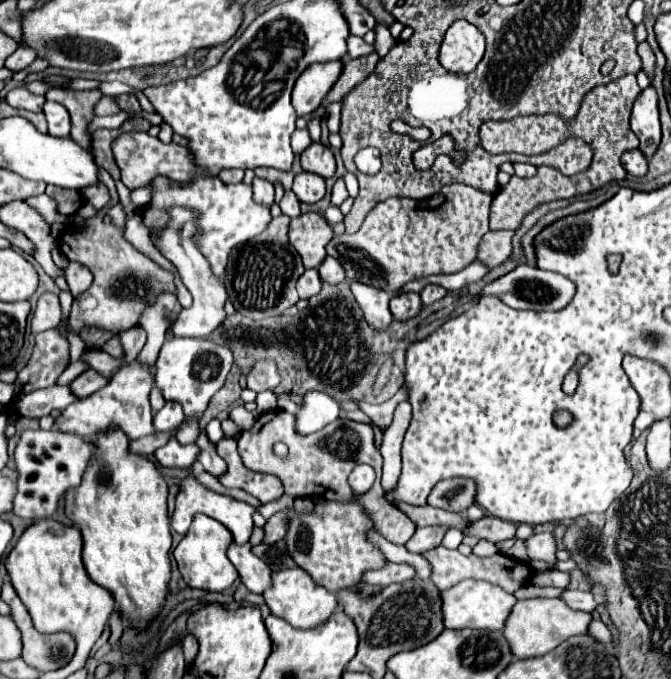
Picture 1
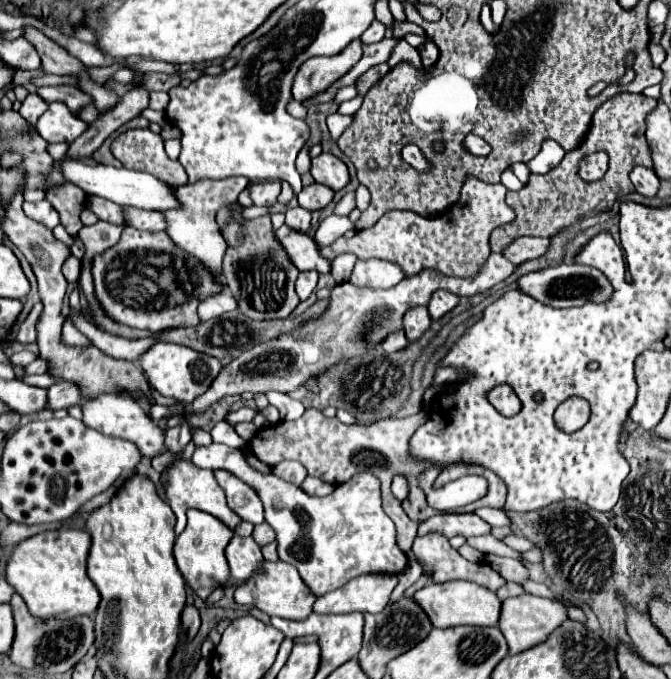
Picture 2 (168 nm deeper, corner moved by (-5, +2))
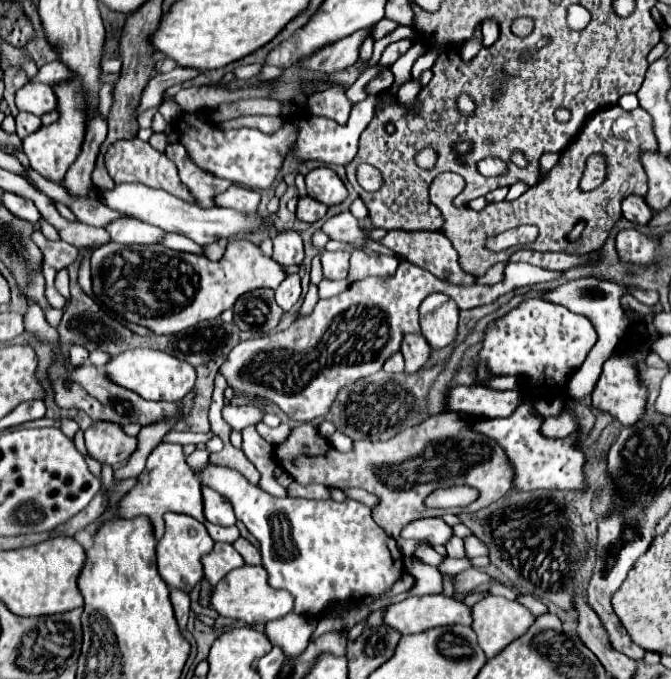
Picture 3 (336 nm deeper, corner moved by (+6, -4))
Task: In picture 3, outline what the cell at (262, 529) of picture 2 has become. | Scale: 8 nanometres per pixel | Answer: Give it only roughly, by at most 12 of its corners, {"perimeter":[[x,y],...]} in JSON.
{"perimeter":[[239,537],[233,547],[247,565],[261,565],[261,553]]}

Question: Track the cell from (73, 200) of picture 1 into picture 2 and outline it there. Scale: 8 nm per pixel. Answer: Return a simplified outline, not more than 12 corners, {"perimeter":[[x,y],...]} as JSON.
{"perimeter":[[66,183],[46,193],[64,229],[82,229],[80,213],[88,195]]}

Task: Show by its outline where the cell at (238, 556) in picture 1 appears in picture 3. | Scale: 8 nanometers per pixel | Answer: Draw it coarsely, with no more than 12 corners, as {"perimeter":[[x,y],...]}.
{"perimeter":[[215,543],[201,557],[203,577],[217,585],[245,565],[229,543]]}

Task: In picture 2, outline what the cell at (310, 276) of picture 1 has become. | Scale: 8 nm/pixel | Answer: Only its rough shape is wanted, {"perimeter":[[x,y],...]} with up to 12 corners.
{"perimeter":[[316,271],[300,273],[296,293],[302,301],[314,293],[318,283]]}

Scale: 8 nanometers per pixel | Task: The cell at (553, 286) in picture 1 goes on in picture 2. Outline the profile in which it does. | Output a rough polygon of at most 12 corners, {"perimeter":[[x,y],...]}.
{"perimeter":[[586,265],[526,273],[518,289],[550,307],[606,301],[608,279]]}

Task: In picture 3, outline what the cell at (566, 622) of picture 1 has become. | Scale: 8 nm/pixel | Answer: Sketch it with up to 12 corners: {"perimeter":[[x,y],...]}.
{"perimeter":[[497,595],[471,607],[487,659],[521,637],[533,615]]}

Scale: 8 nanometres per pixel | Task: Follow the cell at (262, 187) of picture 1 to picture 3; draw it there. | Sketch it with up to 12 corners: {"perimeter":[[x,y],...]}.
{"perimeter":[[231,185],[215,195],[217,207],[257,211],[259,193]]}

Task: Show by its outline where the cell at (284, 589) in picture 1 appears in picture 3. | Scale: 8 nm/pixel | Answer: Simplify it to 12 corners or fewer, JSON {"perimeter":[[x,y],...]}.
{"perimeter":[[243,565],[213,587],[221,617],[259,625],[293,609],[265,569]]}

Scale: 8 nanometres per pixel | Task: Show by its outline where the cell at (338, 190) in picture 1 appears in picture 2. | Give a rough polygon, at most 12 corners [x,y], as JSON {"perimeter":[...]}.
{"perimeter":[[354,193],[346,195],[336,203],[336,215],[348,215],[356,203]]}

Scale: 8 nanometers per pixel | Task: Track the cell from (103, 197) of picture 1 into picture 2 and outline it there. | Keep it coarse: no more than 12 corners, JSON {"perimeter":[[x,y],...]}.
{"perimeter":[[132,205],[122,209],[128,225],[146,231],[164,231],[166,221],[158,211]]}

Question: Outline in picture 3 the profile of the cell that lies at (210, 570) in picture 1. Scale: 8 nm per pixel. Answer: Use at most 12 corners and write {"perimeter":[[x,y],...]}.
{"perimeter":[[165,513],[157,543],[159,575],[191,593],[201,555],[213,549],[205,525]]}

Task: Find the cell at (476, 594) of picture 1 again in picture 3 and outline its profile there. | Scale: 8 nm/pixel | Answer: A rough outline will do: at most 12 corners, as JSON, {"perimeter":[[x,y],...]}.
{"perimeter":[[447,595],[407,597],[383,609],[401,635],[471,625],[469,607]]}

